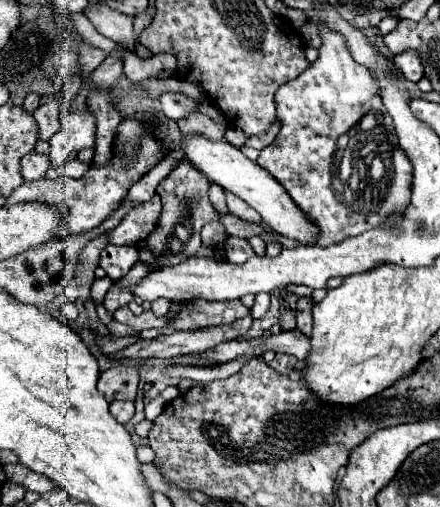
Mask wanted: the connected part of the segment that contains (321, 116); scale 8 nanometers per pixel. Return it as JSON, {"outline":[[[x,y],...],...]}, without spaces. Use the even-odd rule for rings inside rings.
{"outline":[[[324,22],[316,26],[322,38],[320,56],[304,74],[276,92],[276,116],[282,128],[276,140],[260,152],[258,164],[286,188],[294,204],[320,230],[316,246],[324,248],[382,224],[394,208],[404,210],[410,200],[412,162],[396,144],[392,116],[380,100],[372,70],[352,60],[344,36],[332,32]],[[342,134],[348,136],[352,154],[348,184],[338,180],[334,164],[336,142]]]}

